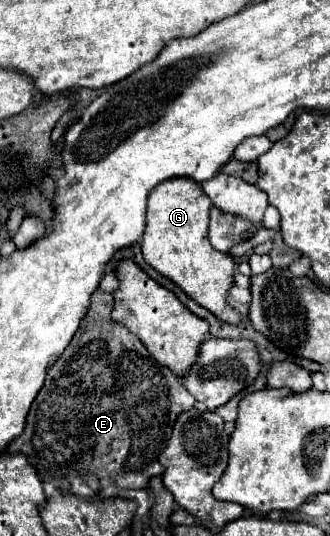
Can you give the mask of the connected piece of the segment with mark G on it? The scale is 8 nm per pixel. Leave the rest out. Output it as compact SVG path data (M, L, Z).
M188 177L156 185L148 197L146 229L140 243L142 255L150 267L172 279L198 305L212 311L218 319L236 325L240 321L240 315L226 307L226 293L232 287L236 265L226 253L216 251L208 241L210 207L212 205L206 193L202 193L200 185L194 185L194 180Z

